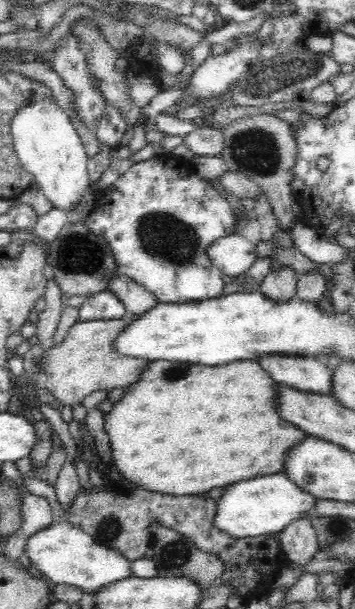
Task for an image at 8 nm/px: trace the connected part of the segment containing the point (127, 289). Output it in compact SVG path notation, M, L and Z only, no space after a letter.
M115 274L106 287L123 303L128 316L143 314L157 304L156 297L127 276Z

